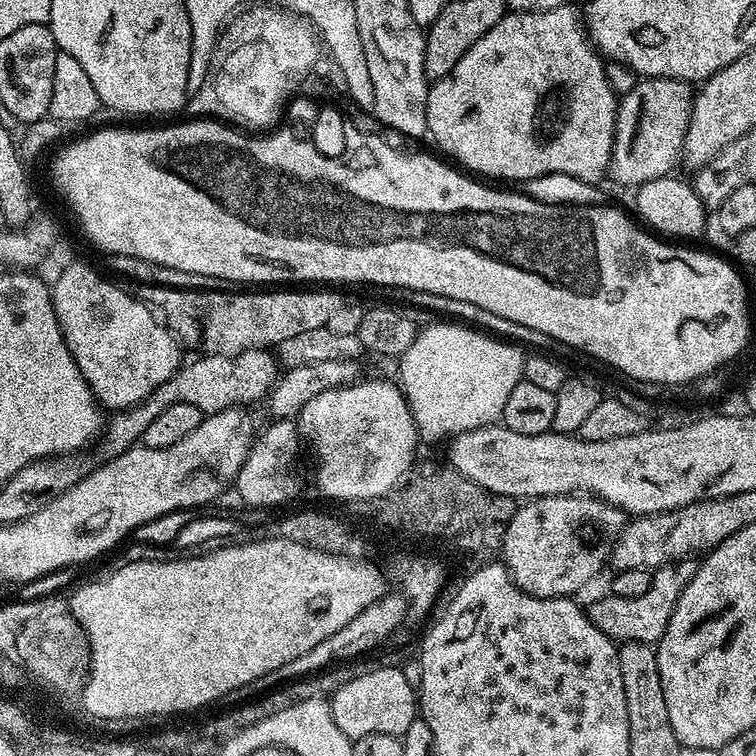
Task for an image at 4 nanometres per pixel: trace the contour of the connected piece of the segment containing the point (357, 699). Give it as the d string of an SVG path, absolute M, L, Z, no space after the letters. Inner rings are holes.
M378 666L374 670L370 670L370 674L362 674L362 678L354 678L354 682L346 682L346 686L342 686L338 691L332 693L330 703L332 717L338 730L342 730L342 734L346 734L349 738L370 734L390 734L403 737L404 732L410 730L410 722L414 722L418 718L417 689L412 688L410 682L406 682L404 673L399 667Z

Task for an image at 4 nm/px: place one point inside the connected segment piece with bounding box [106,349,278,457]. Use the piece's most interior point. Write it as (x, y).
(214, 383)

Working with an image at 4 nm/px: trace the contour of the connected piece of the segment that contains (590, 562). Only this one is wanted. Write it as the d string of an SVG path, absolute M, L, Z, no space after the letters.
M591 494L538 496L521 503L505 530L502 563L509 576L526 594L538 598L575 597L609 563L613 540L626 523L625 513Z

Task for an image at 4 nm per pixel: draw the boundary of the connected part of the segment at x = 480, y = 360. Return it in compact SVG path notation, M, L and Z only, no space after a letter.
M460 322L436 323L440 324L421 327L410 348L398 357L400 363L398 384L408 399L408 409L412 412L421 441L444 439L447 441L451 437L461 436L464 432L495 425L504 415L506 398L510 398L510 390L518 386L524 375L526 352L523 347Z

